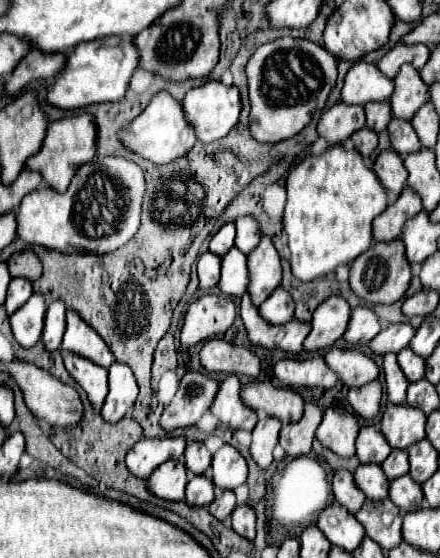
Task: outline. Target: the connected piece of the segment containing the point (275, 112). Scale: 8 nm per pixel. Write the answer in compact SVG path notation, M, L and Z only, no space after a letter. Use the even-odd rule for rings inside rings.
M279 38L259 46L245 66L249 86L249 132L257 142L275 144L299 134L309 122L313 112L321 110L327 102L337 78L337 60L321 46L309 40Z

